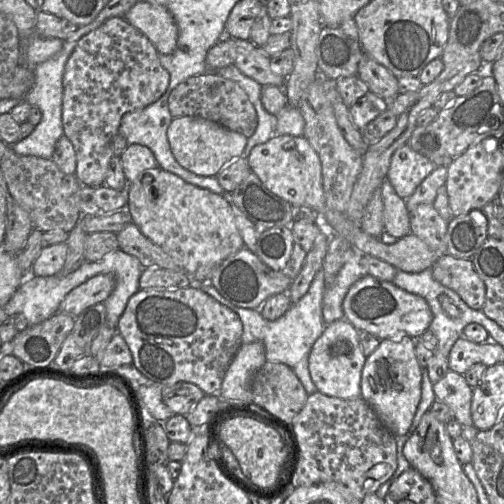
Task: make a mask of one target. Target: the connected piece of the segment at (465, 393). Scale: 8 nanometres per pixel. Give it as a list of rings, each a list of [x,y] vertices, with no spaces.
[[[449,370],[438,382],[433,384],[437,401],[446,404],[453,417],[464,428],[474,428],[471,416],[473,388],[468,385],[464,375]]]

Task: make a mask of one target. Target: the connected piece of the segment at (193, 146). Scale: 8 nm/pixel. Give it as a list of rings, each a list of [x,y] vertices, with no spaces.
[[[194,116],[173,118],[167,137],[174,157],[185,169],[200,176],[217,176],[235,159],[244,156],[248,137],[223,125]]]

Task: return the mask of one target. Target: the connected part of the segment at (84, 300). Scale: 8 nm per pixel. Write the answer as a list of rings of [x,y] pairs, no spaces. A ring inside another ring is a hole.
[[[98,274],[71,290],[62,301],[59,311],[77,317],[90,306],[104,302],[115,286],[113,274]]]

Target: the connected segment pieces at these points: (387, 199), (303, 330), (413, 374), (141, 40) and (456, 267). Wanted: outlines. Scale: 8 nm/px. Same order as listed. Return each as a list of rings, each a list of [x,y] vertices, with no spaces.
[[[388,179],[381,185],[384,203],[384,230],[400,239],[411,233],[410,215],[406,200],[398,196]]]
[[[323,269],[314,277],[307,293],[297,302],[291,304],[288,311],[280,318],[271,321],[265,319],[259,309],[249,309],[228,304],[243,323],[242,344],[261,341],[265,346],[265,357],[268,362],[283,363],[290,367],[308,395],[317,392],[309,373],[309,355],[316,340],[322,335],[327,324],[323,319],[322,302],[326,290]]]
[[[408,335],[383,339],[362,369],[361,397],[395,437],[405,435],[421,400],[422,370],[415,355],[415,338]]]
[[[111,17],[97,29],[85,34],[77,42],[76,47],[69,56],[63,74],[63,101],[62,101],[62,125],[64,135],[71,141],[76,156],[77,168],[75,176],[82,185],[98,187],[105,184],[106,175],[111,158],[114,156],[114,138],[119,133],[121,119],[124,114],[144,108],[157,101],[167,90],[170,82],[168,71],[161,65],[159,53],[152,42],[140,30],[132,26],[124,17]]]
[[[447,253],[437,259],[432,271],[436,281],[454,290],[469,307],[475,310],[482,309],[486,287],[472,260],[459,259]]]

